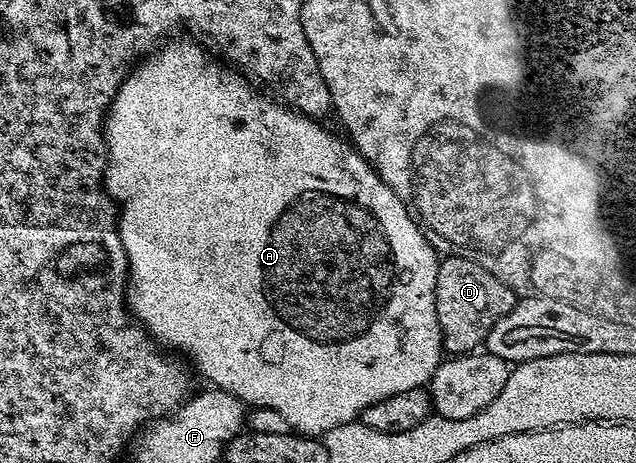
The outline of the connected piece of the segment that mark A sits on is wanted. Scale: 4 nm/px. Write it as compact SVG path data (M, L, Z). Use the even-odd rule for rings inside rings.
M172 41L165 43L170 43L170 45L162 44L160 46L162 49L158 53L150 52L144 60L130 68L125 75L124 83L121 84L119 91L114 95L113 102L109 104L105 114L104 131L105 151L107 154L105 191L119 206L117 230L121 236L123 251L129 260L129 280L125 290L125 304L132 320L142 326L145 332L157 342L158 346L169 351L176 351L196 372L198 369L209 380L209 383L212 383L216 388L235 395L246 406L254 405L257 409L270 409L271 412L278 413L289 424L286 426L290 430L301 435L323 435L327 431L346 425L349 421L358 420L362 411L367 407L371 407L371 403L379 403L379 399L388 399L390 395L399 395L399 391L411 391L412 389L428 386L434 380L437 370L442 368L441 355L443 356L443 346L440 323L439 319L436 318L435 309L435 281L439 253L425 238L425 230L420 229L414 223L412 215L409 214L407 207L399 199L399 195L395 195L395 191L391 191L391 187L387 187L387 183L383 183L380 175L369 166L369 162L353 148L352 144L344 136L341 136L342 138L336 137L331 130L324 129L321 126L322 122L320 120L306 117L305 114L297 112L296 109L274 99L272 96L269 96L269 98L264 97L261 93L256 93L248 85L250 82L240 72L234 71L232 68L229 68L230 70L217 69L214 73L208 73L204 69L205 53L195 42Z

